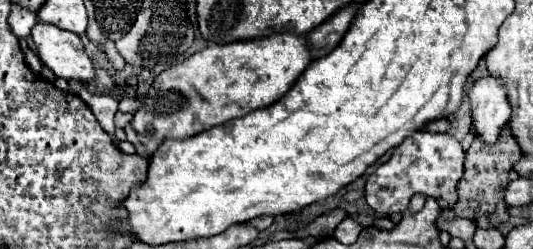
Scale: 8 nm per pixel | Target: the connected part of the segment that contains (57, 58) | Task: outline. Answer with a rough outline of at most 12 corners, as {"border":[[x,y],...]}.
{"border":[[38,22],[32,42],[58,78],[96,78],[80,36]]}

